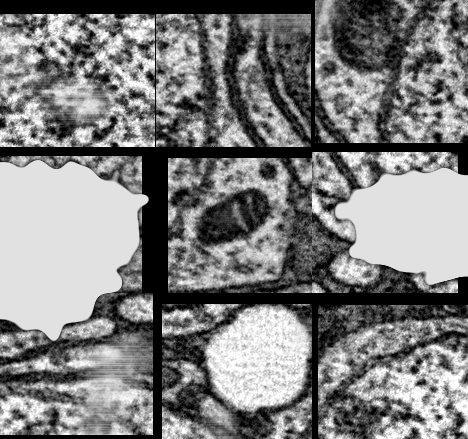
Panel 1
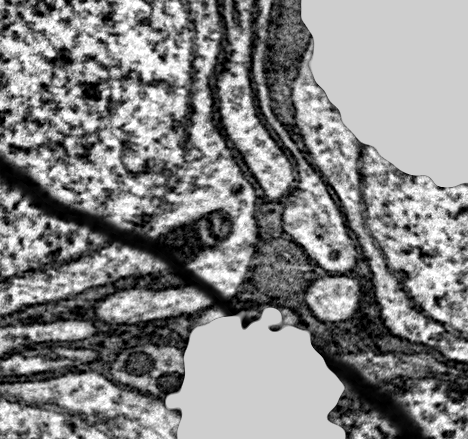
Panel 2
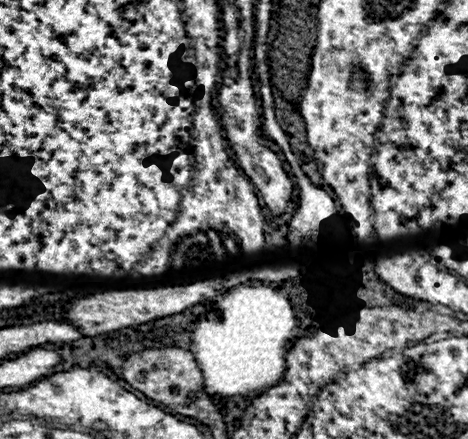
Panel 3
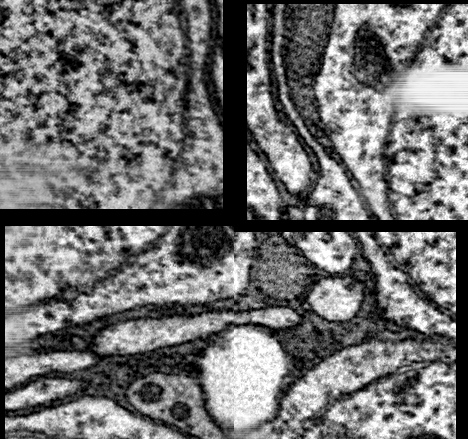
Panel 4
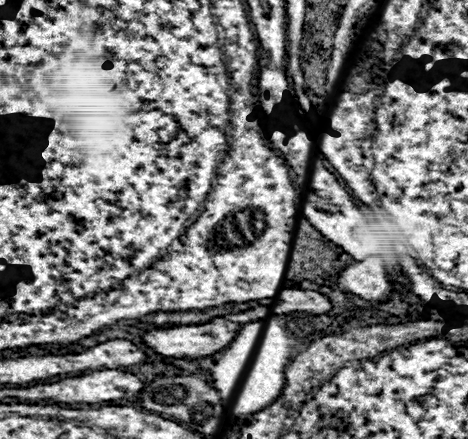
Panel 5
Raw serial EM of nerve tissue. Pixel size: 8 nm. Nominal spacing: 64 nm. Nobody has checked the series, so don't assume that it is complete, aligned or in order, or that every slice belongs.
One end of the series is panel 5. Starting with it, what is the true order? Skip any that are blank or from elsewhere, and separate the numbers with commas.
5, 1, 2, 4, 3

